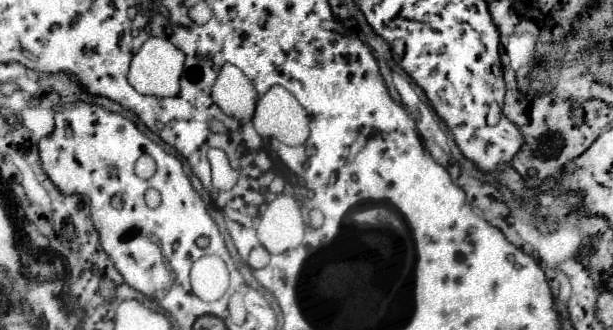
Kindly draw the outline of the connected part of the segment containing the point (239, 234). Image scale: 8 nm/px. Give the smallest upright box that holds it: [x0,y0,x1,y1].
[228,221,258,261]

